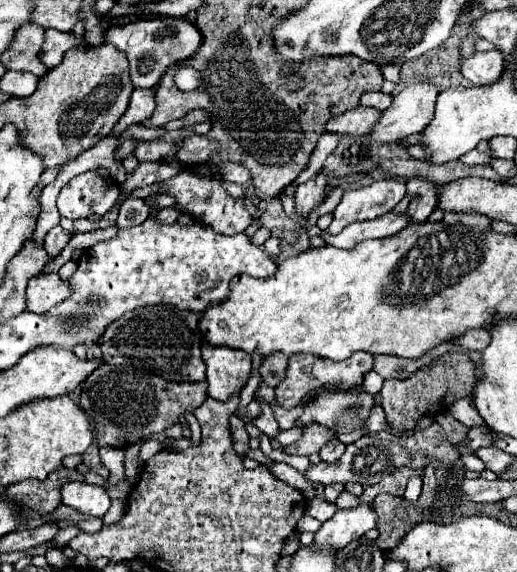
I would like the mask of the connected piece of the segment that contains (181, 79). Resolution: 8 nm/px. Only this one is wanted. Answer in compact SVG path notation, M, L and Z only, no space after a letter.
M181 66L175 74L175 84L179 90L185 90L185 92L193 92L199 88L201 84L201 78L199 78L199 70L191 68L191 66Z

